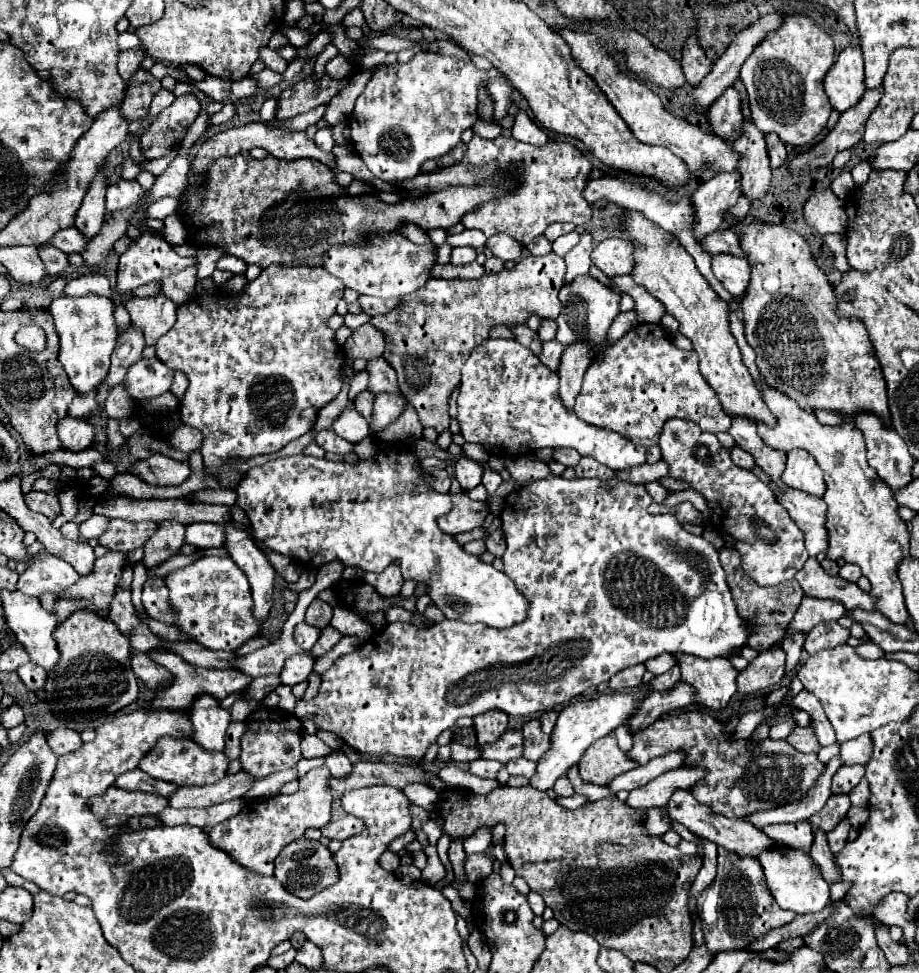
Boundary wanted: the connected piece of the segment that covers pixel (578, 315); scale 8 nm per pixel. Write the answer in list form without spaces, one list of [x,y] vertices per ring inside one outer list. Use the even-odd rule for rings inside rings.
[[[589,274],[585,276],[577,276],[573,280],[573,284],[565,284],[559,292],[559,300],[563,302],[563,310],[557,318],[557,334],[555,340],[561,342],[563,346],[575,344],[575,342],[589,342],[591,346],[595,346],[595,354],[591,356],[591,364],[599,364],[599,360],[603,360],[603,352],[607,348],[607,332],[613,324],[613,318],[621,312],[619,310],[619,292],[615,292],[613,288],[607,288],[605,284],[601,284],[599,280],[591,278]]]

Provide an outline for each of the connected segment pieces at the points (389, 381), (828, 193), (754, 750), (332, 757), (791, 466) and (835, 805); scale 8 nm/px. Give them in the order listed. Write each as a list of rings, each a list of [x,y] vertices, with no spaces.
[[[375,358],[371,362],[367,362],[367,370],[369,370],[369,386],[367,390],[373,394],[399,394],[397,388],[397,376],[395,370],[387,364],[385,358]]]
[[[831,188],[811,194],[803,208],[803,218],[819,234],[843,234],[847,228],[847,214],[843,200]]]
[[[701,710],[669,714],[635,732],[633,748],[627,756],[637,764],[647,764],[649,760],[669,752],[685,752],[683,768],[701,768],[707,772],[707,776],[695,782],[689,792],[695,800],[707,804],[711,812],[733,820],[799,800],[823,772],[823,764],[817,760],[817,754],[795,752],[787,740],[735,738],[735,734],[725,728],[727,722],[721,722]]]
[[[333,750],[331,754],[325,756],[325,766],[329,768],[331,776],[335,778],[345,778],[351,772],[351,760],[341,752],[341,750]]]
[[[803,450],[787,452],[783,482],[791,488],[799,488],[813,496],[823,496],[825,492],[823,470],[815,464],[815,458]]]
[[[833,794],[827,804],[815,814],[809,818],[809,824],[813,826],[813,830],[817,828],[823,828],[825,832],[833,830],[835,824],[839,820],[843,820],[847,816],[847,810],[849,810],[851,802],[849,802],[849,796],[847,794]]]

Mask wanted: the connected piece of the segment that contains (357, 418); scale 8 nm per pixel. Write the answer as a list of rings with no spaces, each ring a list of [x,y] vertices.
[[[345,408],[333,422],[333,430],[347,442],[361,442],[369,436],[369,424],[355,408]]]

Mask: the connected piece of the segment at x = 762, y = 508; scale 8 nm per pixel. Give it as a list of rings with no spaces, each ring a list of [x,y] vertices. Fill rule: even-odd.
[[[671,418],[659,434],[663,462],[669,466],[669,476],[687,482],[709,504],[709,522],[721,532],[725,548],[733,548],[741,556],[741,568],[759,586],[777,586],[795,578],[809,558],[803,546],[803,532],[791,520],[787,510],[775,500],[773,492],[751,470],[739,468],[729,458],[729,450],[715,442],[715,448],[701,444],[703,430],[689,420]],[[721,460],[721,462],[709,462]]]

